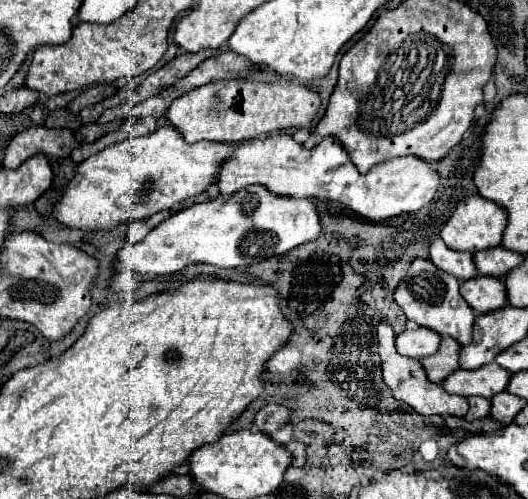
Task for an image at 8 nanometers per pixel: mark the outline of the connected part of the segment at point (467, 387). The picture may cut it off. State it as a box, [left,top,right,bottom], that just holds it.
[441,362,511,398]

